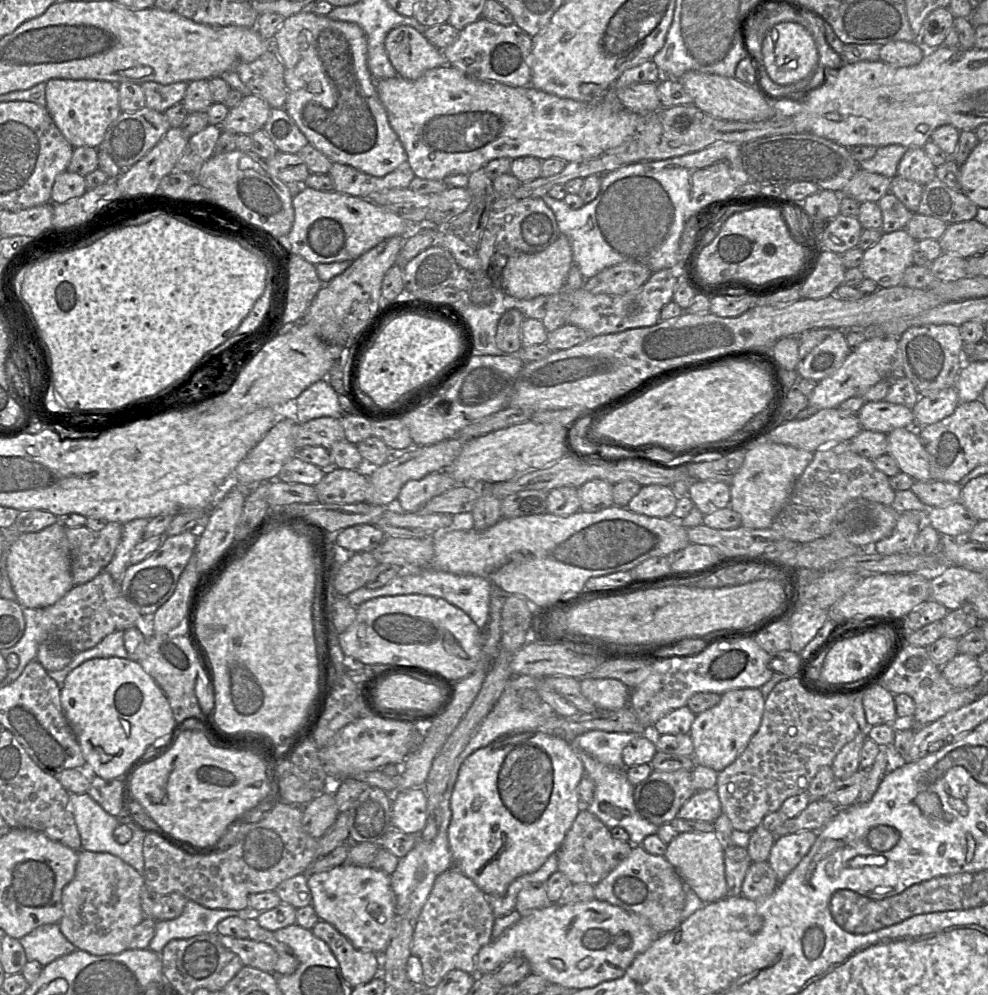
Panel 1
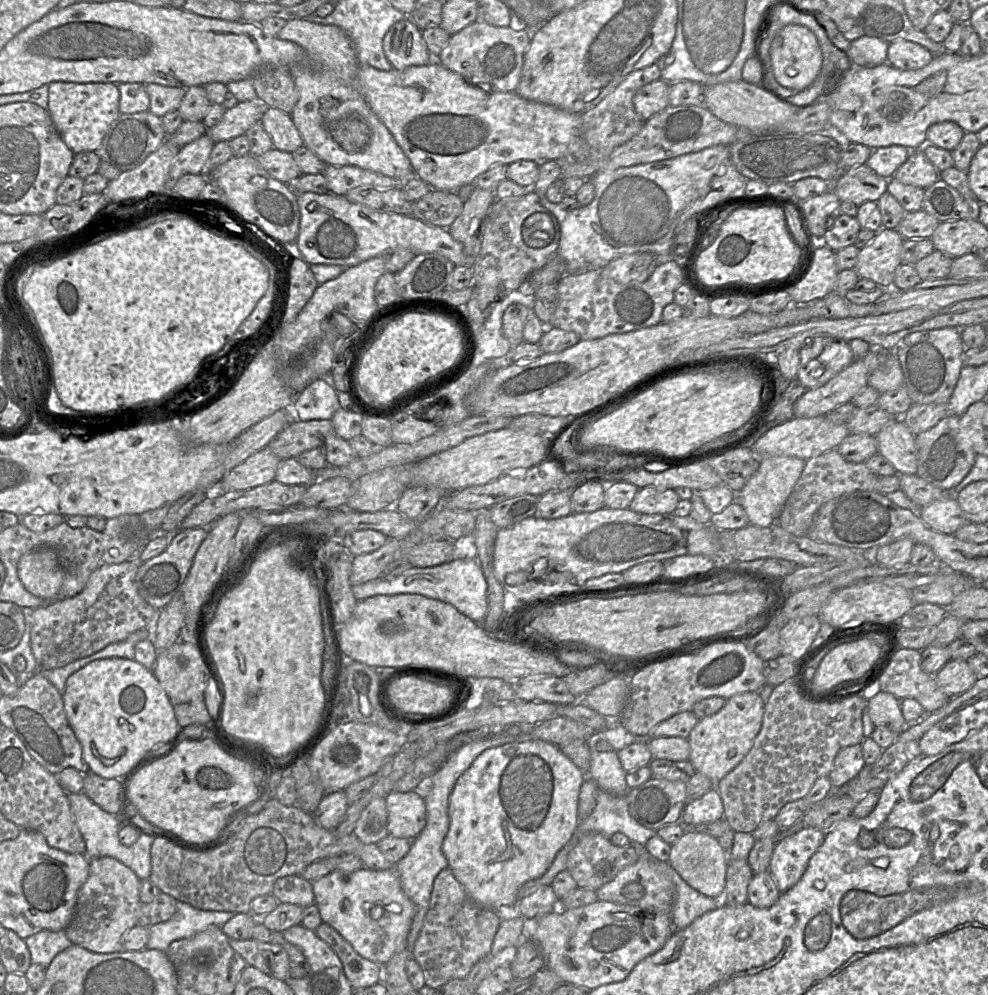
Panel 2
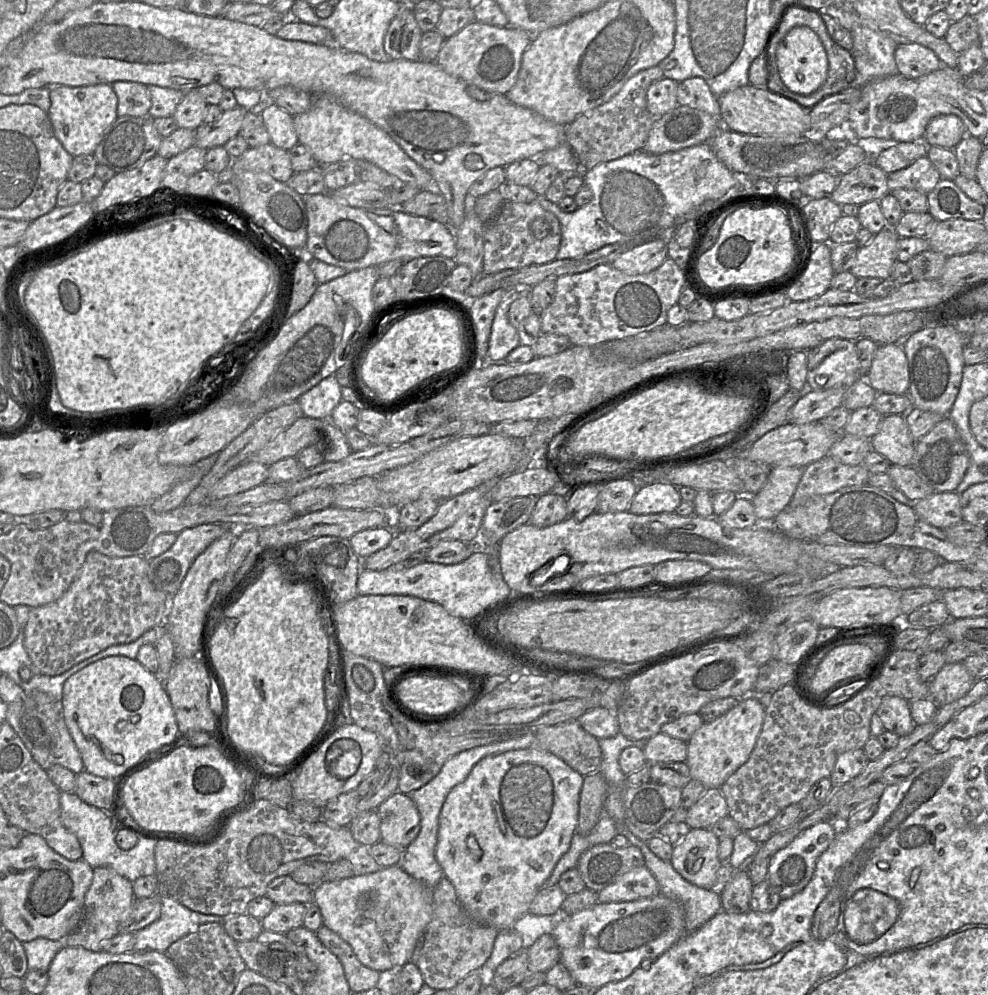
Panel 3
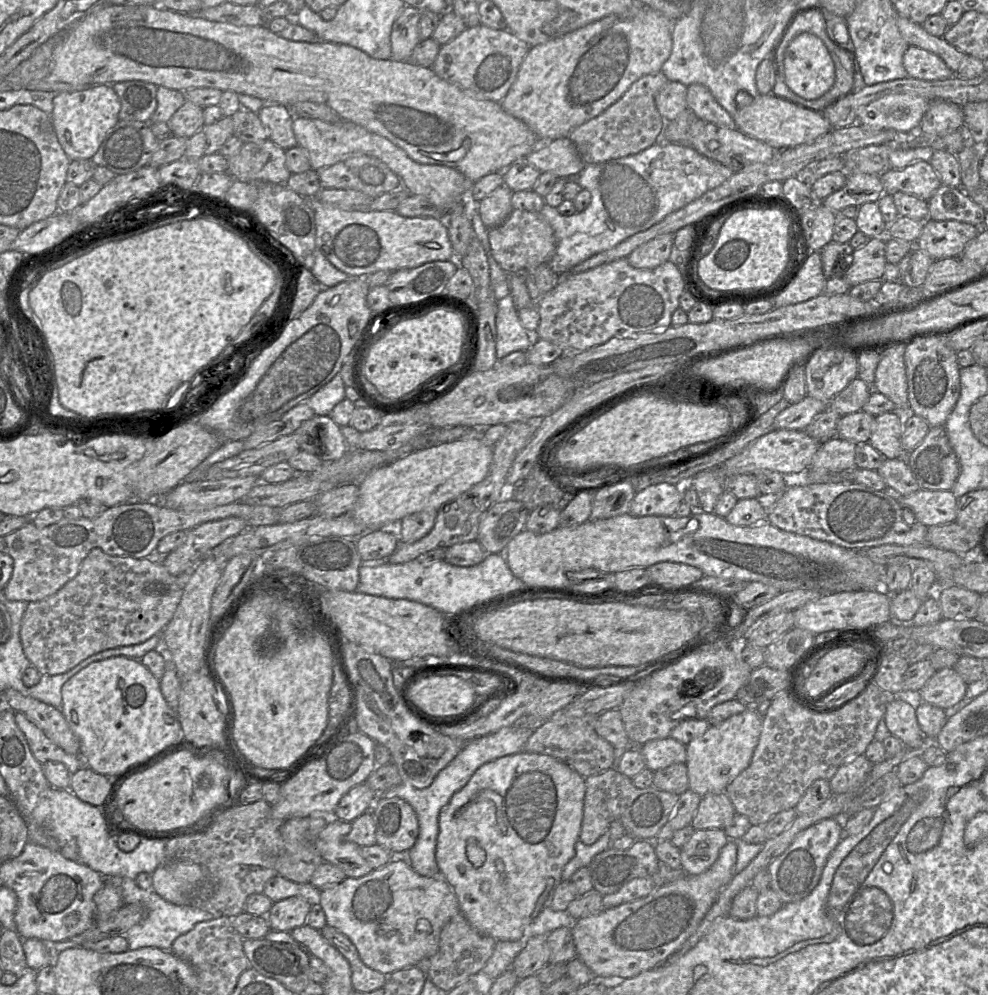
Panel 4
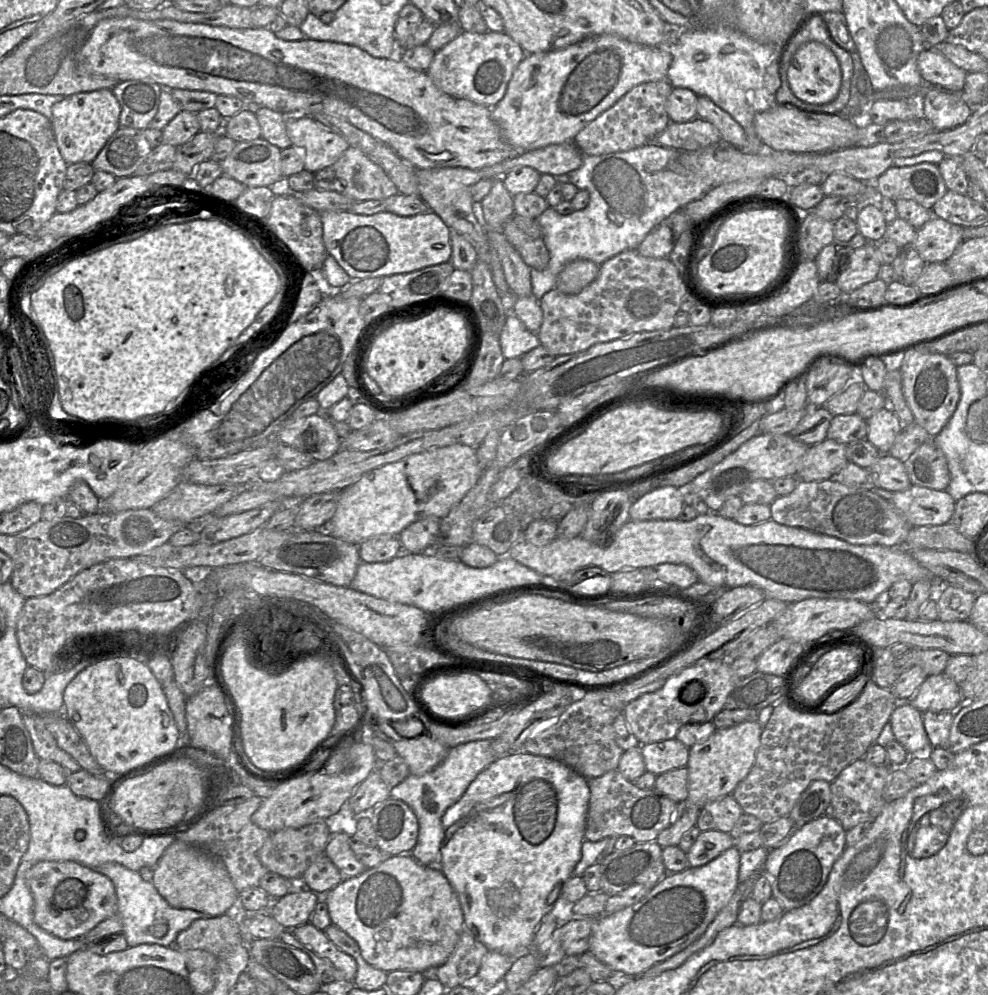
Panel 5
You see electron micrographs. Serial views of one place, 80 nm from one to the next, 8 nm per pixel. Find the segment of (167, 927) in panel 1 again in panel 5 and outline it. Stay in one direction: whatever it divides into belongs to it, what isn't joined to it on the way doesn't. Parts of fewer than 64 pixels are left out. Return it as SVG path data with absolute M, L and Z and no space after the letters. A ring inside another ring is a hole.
M108 862L91 869L107 876L115 887L118 900L118 915L121 917L123 924L122 934L128 947L135 947L141 944L157 944L163 947L174 946L178 934L187 929L193 921L209 918L209 915L195 910L171 907L159 894L152 882L144 881L139 872L130 870L121 864ZM158 923L165 923L168 926L167 933L161 938L156 938L148 932L150 926Z

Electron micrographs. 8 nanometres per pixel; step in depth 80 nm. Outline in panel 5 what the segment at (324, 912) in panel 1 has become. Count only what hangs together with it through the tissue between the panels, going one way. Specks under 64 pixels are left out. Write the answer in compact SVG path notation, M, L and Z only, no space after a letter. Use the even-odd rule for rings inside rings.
M411 854L386 856L379 865L359 876L344 878L322 899L328 906L331 923L357 942L368 964L386 973L400 970L423 973L428 968L438 968L447 961L465 930L458 896L445 875L420 864Z

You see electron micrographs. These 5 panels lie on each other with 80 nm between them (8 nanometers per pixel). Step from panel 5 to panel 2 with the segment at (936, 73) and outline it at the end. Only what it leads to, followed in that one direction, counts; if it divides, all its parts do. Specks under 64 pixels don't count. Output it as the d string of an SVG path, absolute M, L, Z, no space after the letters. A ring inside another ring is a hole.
M906 40L889 43L887 61L900 70L918 70L928 65L935 56L925 47Z

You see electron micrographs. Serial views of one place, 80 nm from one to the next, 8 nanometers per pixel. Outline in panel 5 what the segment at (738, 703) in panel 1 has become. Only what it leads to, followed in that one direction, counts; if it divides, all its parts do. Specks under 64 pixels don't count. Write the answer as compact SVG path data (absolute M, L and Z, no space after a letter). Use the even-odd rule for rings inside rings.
M758 721L743 722L733 727L717 729L707 740L690 747L687 799L701 809L711 801L732 794L755 763L762 729Z

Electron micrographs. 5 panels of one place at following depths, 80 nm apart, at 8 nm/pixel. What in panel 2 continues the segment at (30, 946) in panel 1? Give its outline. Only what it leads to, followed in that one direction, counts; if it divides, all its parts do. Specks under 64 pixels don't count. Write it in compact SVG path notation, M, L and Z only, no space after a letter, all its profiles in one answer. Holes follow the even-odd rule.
M42 930L26 938L25 944L30 953L31 963L45 968L58 953L73 945L67 938L65 930Z

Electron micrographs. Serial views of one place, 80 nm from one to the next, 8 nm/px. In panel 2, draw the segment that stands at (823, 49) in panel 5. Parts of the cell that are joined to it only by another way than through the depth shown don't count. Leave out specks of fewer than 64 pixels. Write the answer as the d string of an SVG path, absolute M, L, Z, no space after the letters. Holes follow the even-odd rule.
M790 24L780 29L771 42L769 55L770 73L792 92L809 90L822 68L823 55L818 41L812 31L802 25Z

